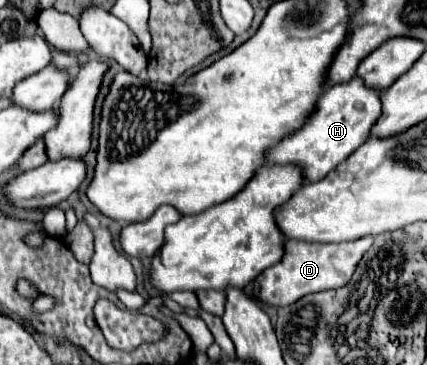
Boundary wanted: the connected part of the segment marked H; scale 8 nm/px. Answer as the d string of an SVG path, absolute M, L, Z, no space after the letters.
M354 76L350 82L326 88L320 96L316 112L306 120L304 128L268 150L266 158L276 164L300 164L310 182L320 180L368 140L370 128L380 114L380 90L366 86L360 76Z

